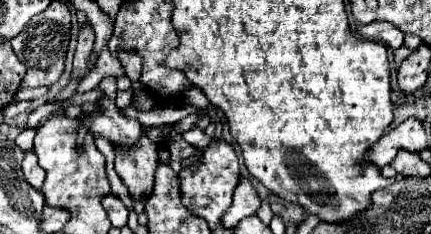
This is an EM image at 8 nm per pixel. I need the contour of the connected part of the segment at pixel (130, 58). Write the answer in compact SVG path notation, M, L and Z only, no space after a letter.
M121 53L121 65L127 73L129 79L137 81L139 79L139 73L141 73L141 57L139 55L133 55L133 53Z

